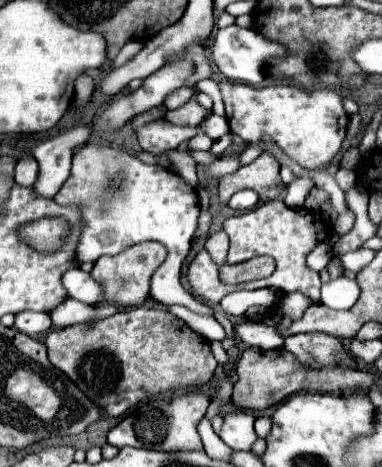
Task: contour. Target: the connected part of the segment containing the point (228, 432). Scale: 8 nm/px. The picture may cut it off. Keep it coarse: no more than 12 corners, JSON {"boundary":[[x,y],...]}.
{"boundary":[[227,412],[219,434],[233,450],[251,450],[255,416]]}

